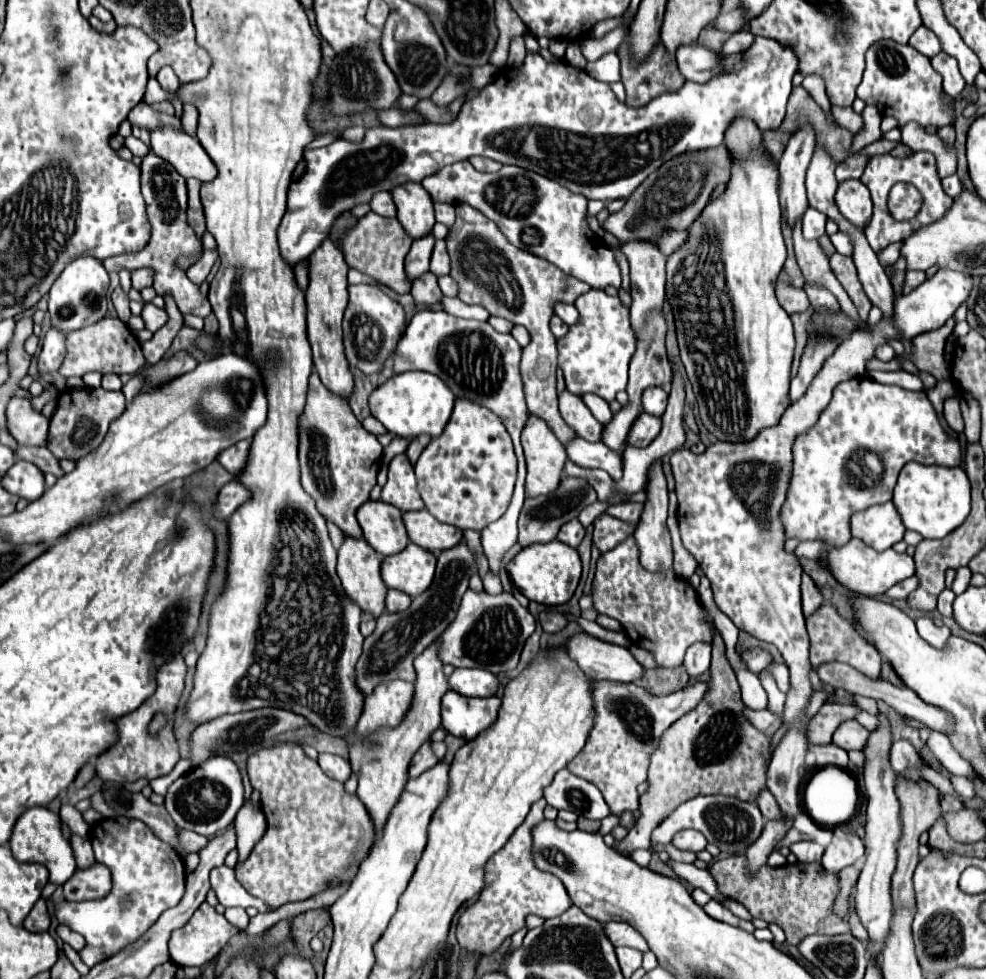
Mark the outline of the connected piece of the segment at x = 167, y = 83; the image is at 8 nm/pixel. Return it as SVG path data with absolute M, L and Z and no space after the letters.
M163 67L163 69L157 73L157 81L159 81L161 87L167 89L167 91L175 91L175 89L179 89L179 85L181 85L181 81L177 79L177 75L175 75L175 71L173 71L171 67Z

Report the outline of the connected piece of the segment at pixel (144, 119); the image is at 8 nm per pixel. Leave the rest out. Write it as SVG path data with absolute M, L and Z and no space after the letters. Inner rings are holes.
M143 101L131 109L129 121L131 121L131 125L139 125L139 127L145 127L149 131L155 129L155 127L163 127L163 125L173 125L173 127L181 125L177 121L177 117L171 117L167 113L161 113L161 111L155 111L153 107L149 107Z

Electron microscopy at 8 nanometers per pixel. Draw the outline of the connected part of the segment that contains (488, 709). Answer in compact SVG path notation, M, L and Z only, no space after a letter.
M447 691L441 707L441 725L455 737L465 741L475 739L481 731L489 729L499 715L501 699L463 697L455 691Z

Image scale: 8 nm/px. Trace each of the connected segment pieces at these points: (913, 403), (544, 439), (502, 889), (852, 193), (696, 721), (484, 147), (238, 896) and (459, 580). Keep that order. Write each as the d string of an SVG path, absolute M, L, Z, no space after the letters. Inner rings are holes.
M869 377L843 381L835 387L833 399L819 421L795 441L791 491L783 507L785 535L843 545L851 539L851 515L889 501L897 475L909 461L955 467L961 465L961 457L959 439L943 429L925 391L907 391ZM869 453L879 459L881 471L867 465Z
M533 415L523 429L521 443L527 459L525 497L553 493L563 479L563 467L567 463L565 447L553 435L553 431Z
M539 799L531 807L527 819L511 835L507 847L503 847L503 851L499 851L499 855L493 855L491 863L487 863L487 887L483 889L483 895L479 895L477 903L467 907L467 911L461 915L457 925L457 939L461 947L479 951L481 955L489 955L507 937L511 937L515 931L519 931L525 925L525 917L529 913L549 919L549 917L559 917L563 911L571 907L563 883L553 873L537 869L533 861L531 831L535 825L539 825L545 819L543 817L545 805L547 801Z
M849 179L847 183L839 183L835 203L839 211L857 227L865 227L869 223L873 203L867 187L861 181Z
M713 629L713 661L711 661L711 669L709 669L711 677L709 677L709 689L705 691L703 699L699 701L699 705L689 711L687 715L683 715L681 719L677 719L665 733L659 745L659 751L655 751L653 759L651 759L651 767L649 767L649 777L647 777L647 793L641 795L639 799L639 819L635 823L635 827L629 829L627 837L617 841L615 849L621 853L631 855L637 849L649 849L651 847L651 831L663 821L667 819L681 803L697 797L697 795L731 795L737 797L741 801L747 803L757 803L757 797L763 789L767 789L767 767L771 761L771 737L761 733L755 725L751 725L751 721L743 715L743 701L741 701L741 691L739 691L739 683L735 673L731 671L731 665L727 663L725 657L725 643L723 637L717 629Z
M755 37L747 51L735 55L723 55L719 61L721 73L707 83L685 81L679 91L661 93L643 107L629 107L619 103L607 83L589 77L583 69L577 69L565 61L547 63L539 53L527 53L519 69L503 67L501 75L493 83L483 87L479 97L465 101L453 123L423 123L405 127L371 127L365 131L361 143L337 139L335 143L319 149L305 151L307 163L303 175L291 183L291 203L287 199L287 213L279 227L279 247L283 257L295 265L307 259L331 233L331 227L339 215L351 211L361 203L369 203L379 191L393 191L409 181L421 183L425 177L443 169L445 165L465 161L473 155L483 155L503 165L519 165L539 175L547 175L563 187L585 195L587 199L627 199L647 175L659 169L665 161L707 147L717 147L725 139L725 131L737 117L751 119L761 131L775 129L785 117L785 105L791 95L793 75L799 71L799 59L791 45L783 45L775 39ZM657 145L657 153L653 153Z
M221 865L211 871L211 887L217 893L217 899L223 907L257 907L261 913L271 911L263 901L255 899L245 891L245 887L237 881L235 871L227 865Z
M459 543L447 551L443 551L437 559L437 573L431 583L431 587L421 593L419 597L413 597L413 603L403 613L383 613L377 619L375 631L365 639L363 655L359 657L355 665L355 685L359 691L367 697L373 693L373 689L385 681L387 677L403 679L407 683L415 683L415 667L413 659L421 655L455 619L459 603L463 599L463 593L467 591L467 583L471 575L477 575L477 561L475 553L467 547L467 543Z

